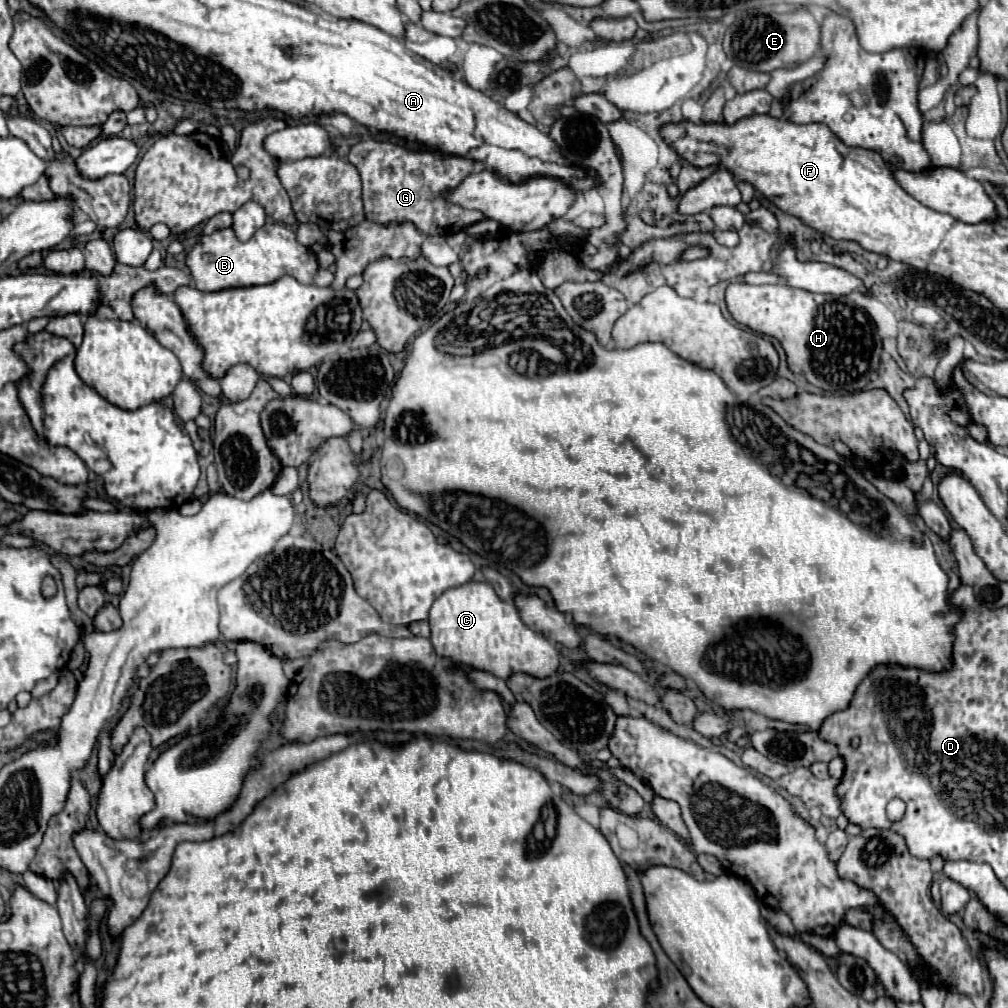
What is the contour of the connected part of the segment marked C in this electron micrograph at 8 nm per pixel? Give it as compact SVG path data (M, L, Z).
M470 581L466 585L444 591L430 609L432 645L436 655L448 657L458 665L488 671L500 679L512 673L526 673L538 679L550 677L558 669L558 651L542 635L528 629L512 601L502 601L490 583Z

